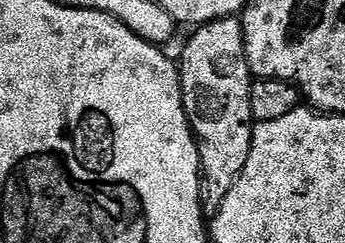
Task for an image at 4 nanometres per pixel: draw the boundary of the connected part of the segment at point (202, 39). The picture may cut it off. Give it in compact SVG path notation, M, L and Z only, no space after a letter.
M238 17L219 18L216 22L207 22L204 26L198 27L194 31L195 34L183 46L183 55L177 58L179 68L179 83L183 89L183 107L187 113L187 122L191 125L191 135L195 137L195 147L199 153L199 168L201 171L201 201L203 203L204 215L214 216L219 210L219 206L225 200L225 196L229 196L229 188L233 188L233 184L237 180L237 176L241 176L241 168L245 168L245 160L249 160L249 148L253 140L253 132L255 131L255 117L251 111L251 83L253 75L249 68L249 60L245 56L245 36L243 35L243 24Z

